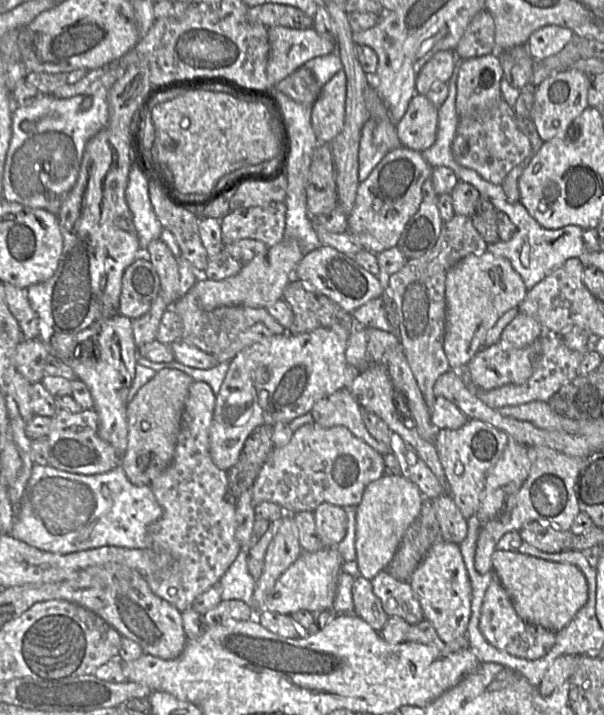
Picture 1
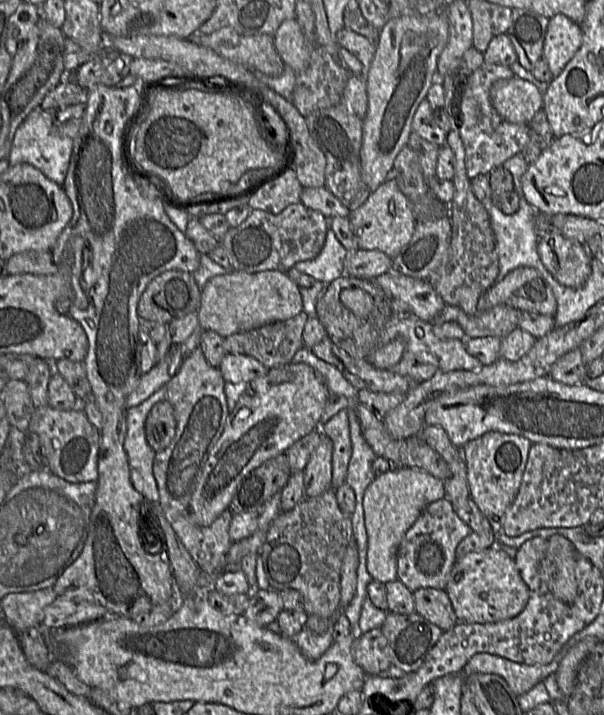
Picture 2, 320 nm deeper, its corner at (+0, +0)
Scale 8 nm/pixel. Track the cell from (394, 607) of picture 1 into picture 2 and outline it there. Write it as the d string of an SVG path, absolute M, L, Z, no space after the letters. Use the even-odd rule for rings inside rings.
M419 588L413 592L413 597L415 613L438 626L443 632L459 622L445 590Z

